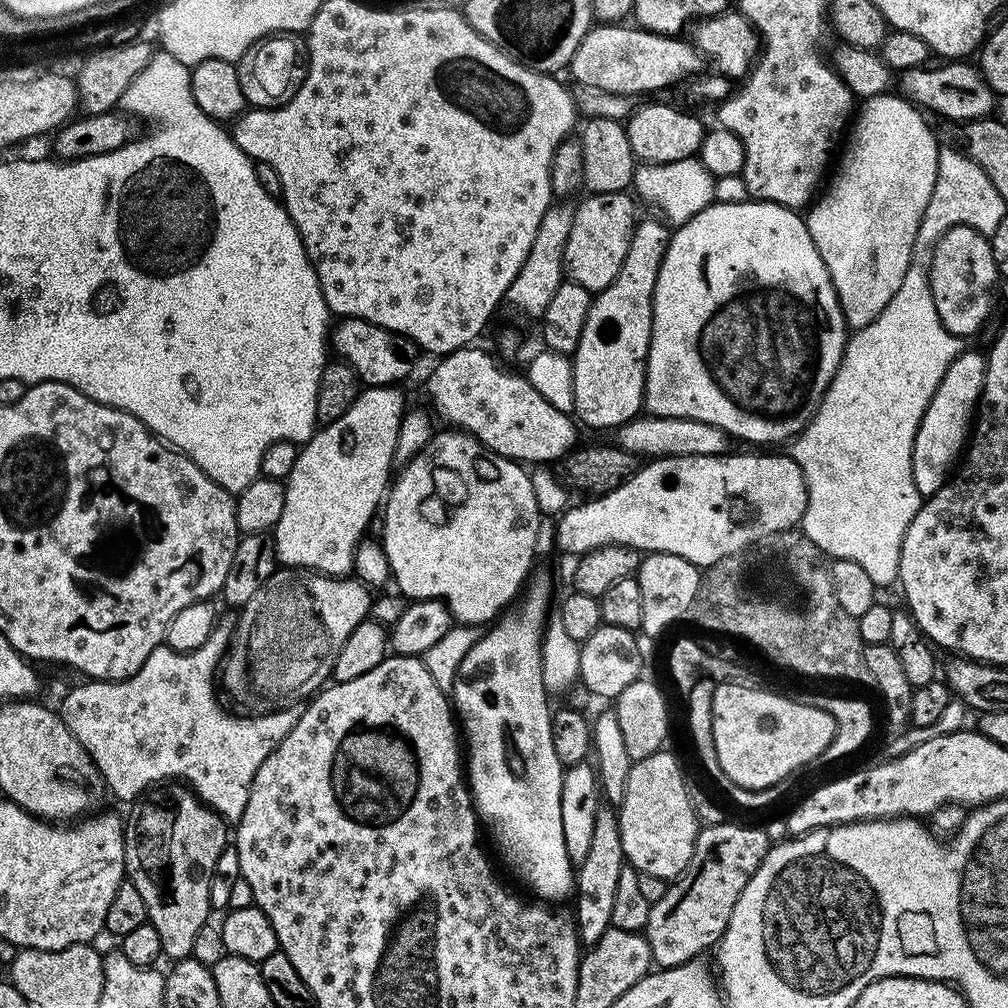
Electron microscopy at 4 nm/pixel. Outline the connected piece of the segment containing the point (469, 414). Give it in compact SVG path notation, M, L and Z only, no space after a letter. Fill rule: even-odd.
M480 346L459 348L448 353L428 376L428 396L436 403L435 415L445 420L445 425L456 430L466 430L479 444L502 454L508 460L515 460L525 466L558 462L577 447L576 428L578 424L569 413L558 410L534 390L534 386L523 375L507 372L494 357Z

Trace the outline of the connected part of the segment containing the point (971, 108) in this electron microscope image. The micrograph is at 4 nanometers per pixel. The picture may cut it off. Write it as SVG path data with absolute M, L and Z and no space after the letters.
M952 60L944 62L938 68L925 66L922 68L910 67L899 73L899 91L913 103L924 107L927 111L934 111L955 122L967 122L987 117L996 102L995 92L986 83L977 65L968 64L966 60Z

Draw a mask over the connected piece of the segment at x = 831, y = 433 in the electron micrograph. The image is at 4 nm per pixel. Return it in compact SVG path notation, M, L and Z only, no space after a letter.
M920 262L913 263L912 267L908 269L898 294L894 294L894 298L890 298L890 302L882 310L882 314L878 314L878 318L874 318L874 322L870 322L870 326L855 329L849 335L848 342L844 345L842 362L826 390L818 410L812 415L809 424L800 431L800 435L791 441L790 455L794 462L798 462L808 491L808 505L804 511L802 531L810 538L810 542L814 542L814 546L820 548L825 557L832 560L858 562L858 566L862 566L862 570L866 570L866 574L870 574L870 578L877 586L895 585L900 575L902 538L906 534L908 524L914 518L914 514L918 514L922 503L920 491L914 486L914 474L912 473L912 453L917 447L916 431L919 428L921 431L922 425L925 423L930 398L934 398L934 394L938 390L950 362L954 362L954 358L960 355L962 351L962 345L960 344L962 344L961 337L952 336L950 330L946 330L946 326L942 326L942 322L938 318L938 310L934 306L934 298L928 285L925 265L920 264Z

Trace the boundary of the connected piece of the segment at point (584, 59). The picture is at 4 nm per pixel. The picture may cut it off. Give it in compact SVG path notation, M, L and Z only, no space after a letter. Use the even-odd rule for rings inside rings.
M604 22L589 28L578 50L574 50L570 65L570 73L577 85L594 86L610 94L640 98L643 92L660 92L679 80L691 81L705 71L704 57L687 39L679 35L663 36L647 32L639 26L624 26L620 22Z

